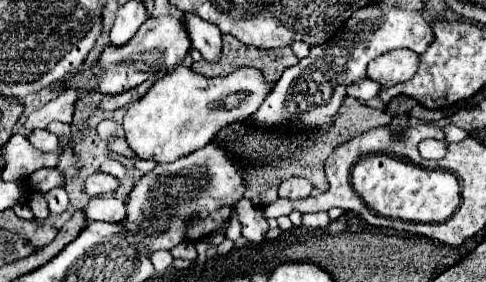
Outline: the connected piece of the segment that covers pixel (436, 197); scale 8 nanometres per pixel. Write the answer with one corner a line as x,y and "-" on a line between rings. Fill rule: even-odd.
366,155
352,169
352,185
364,203
382,217
404,221
446,221
460,205
458,179
446,170
408,165
394,155

